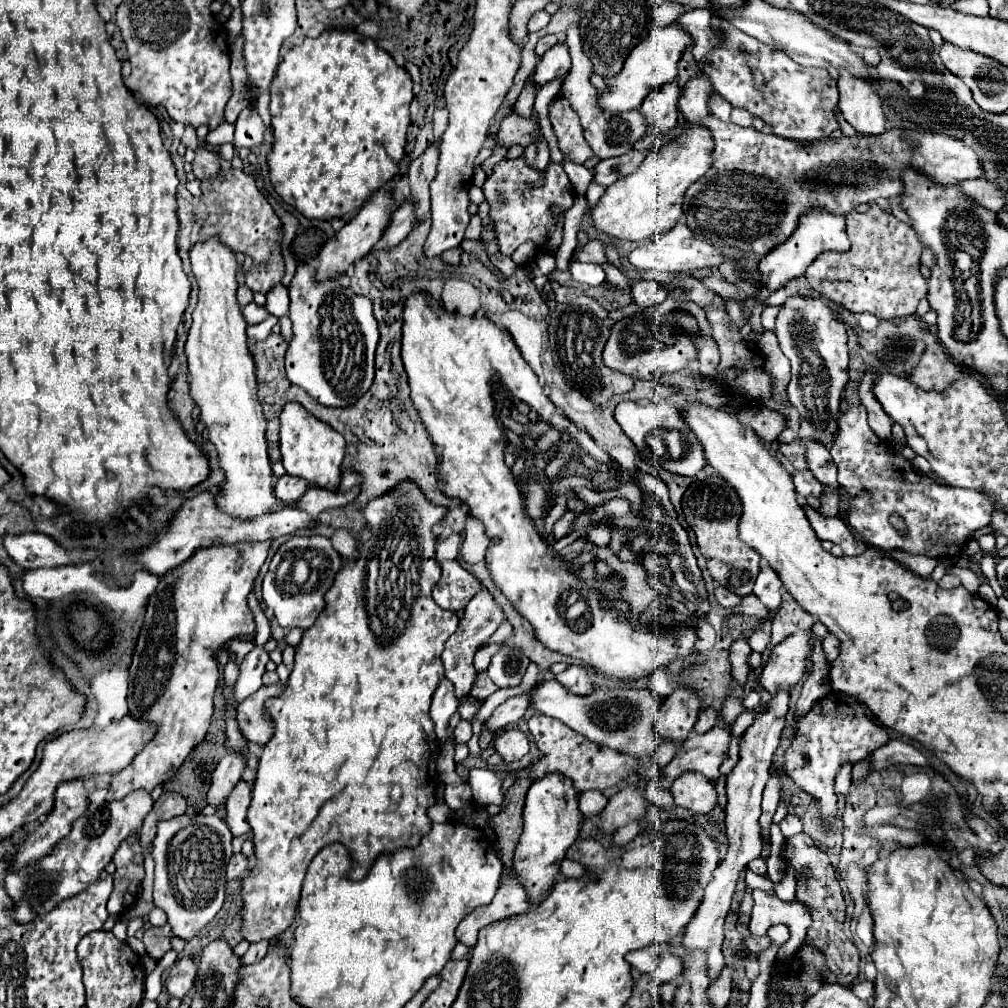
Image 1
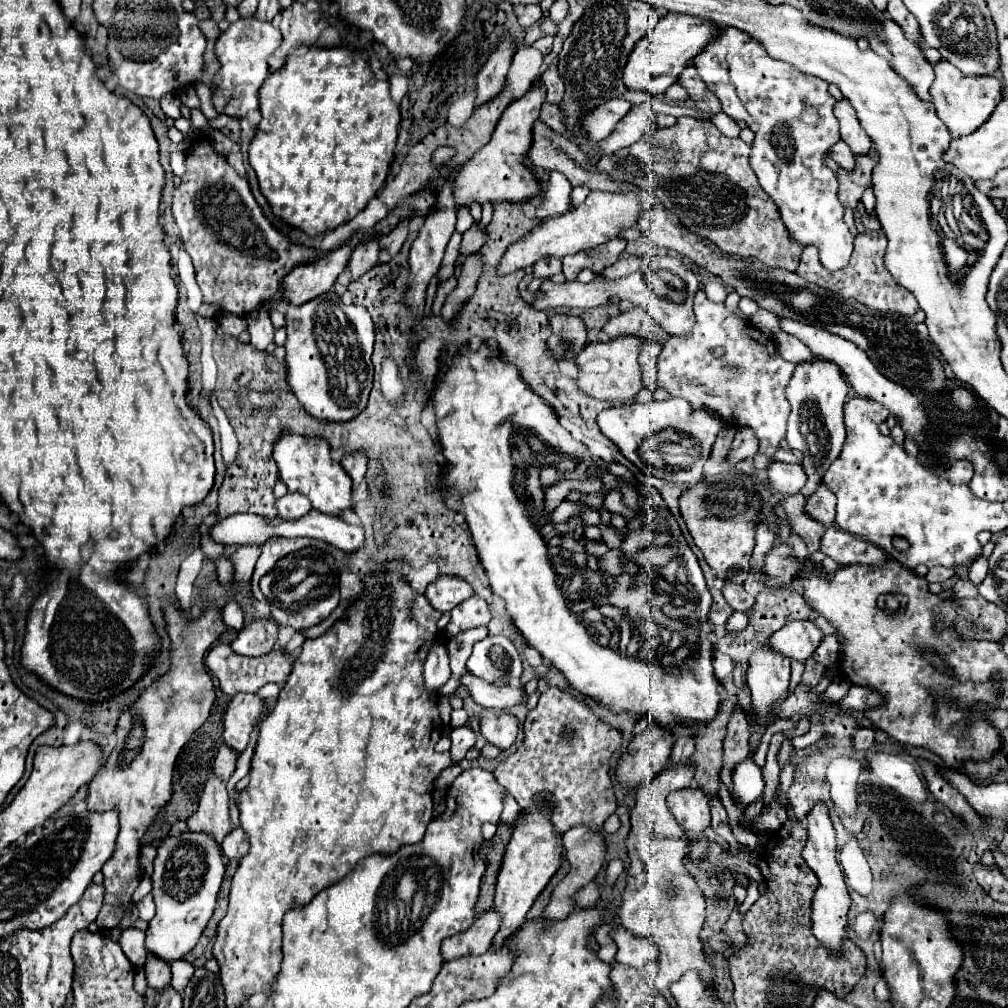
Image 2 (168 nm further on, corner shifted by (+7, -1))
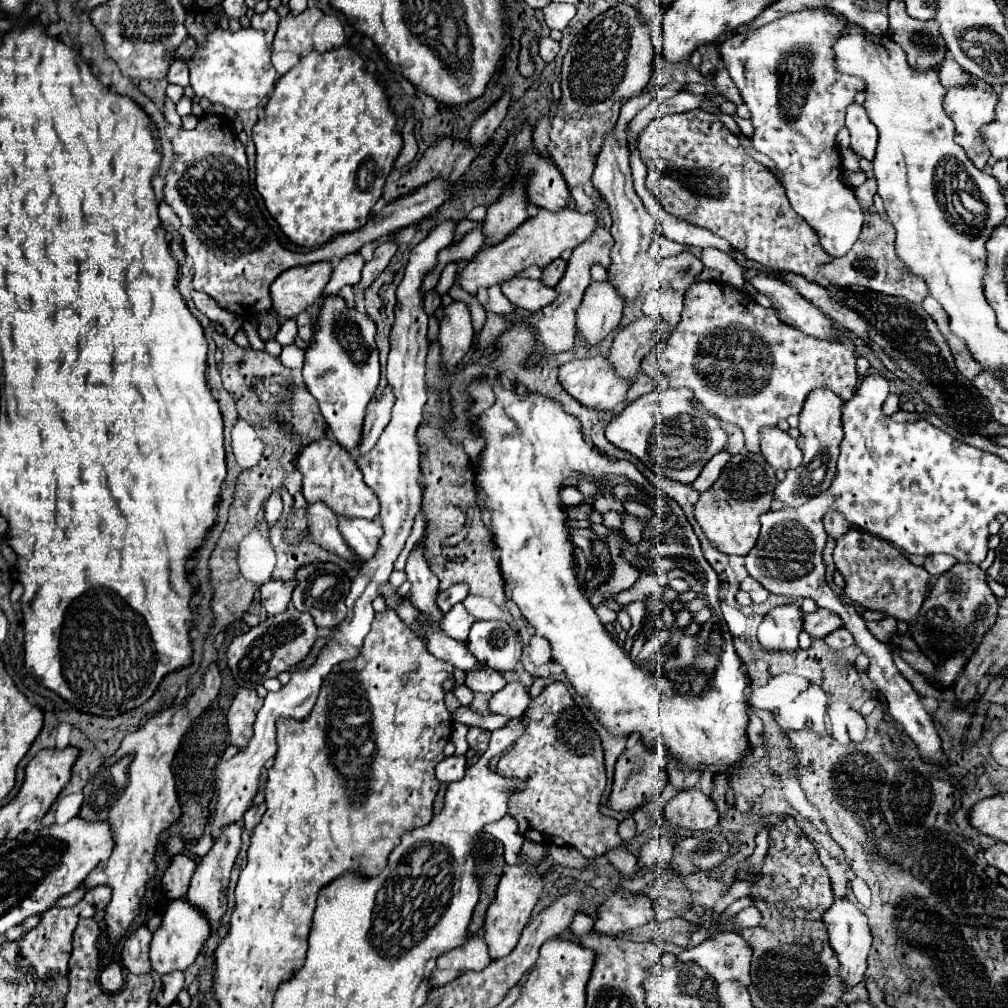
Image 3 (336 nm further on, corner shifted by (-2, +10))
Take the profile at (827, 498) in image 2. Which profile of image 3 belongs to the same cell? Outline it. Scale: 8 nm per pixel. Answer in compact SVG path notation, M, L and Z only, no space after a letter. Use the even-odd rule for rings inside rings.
M829 512L829 514L825 516L825 530L827 530L829 538L837 540L837 536L847 534L847 532L851 530L851 526L847 524L847 520L843 520L841 514L837 514L837 512Z

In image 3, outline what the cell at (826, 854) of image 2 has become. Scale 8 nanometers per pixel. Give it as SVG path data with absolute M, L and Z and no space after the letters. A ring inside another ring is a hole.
M835 896L833 906L823 914L823 922L829 932L831 948L835 950L835 954L839 958L839 966L841 966L839 978L843 980L843 990L849 990L863 980L863 974L867 970L867 954L871 948L871 932L867 926L867 918L861 914L861 910L853 902L849 902L841 896Z

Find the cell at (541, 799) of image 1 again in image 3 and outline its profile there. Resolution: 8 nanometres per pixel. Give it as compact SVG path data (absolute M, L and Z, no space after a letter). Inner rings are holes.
M525 842L523 844L523 854L521 854L523 864L505 868L507 872L499 882L497 896L495 896L493 904L489 906L489 910L487 910L485 926L483 926L483 936L487 936L487 946L489 946L489 952L491 952L491 960L507 956L515 948L515 944L517 944L517 940L521 936L521 930L529 922L531 910L535 908L539 892L541 892L541 888L545 884L543 876L539 872L539 860L543 856L545 856L545 846L543 844Z

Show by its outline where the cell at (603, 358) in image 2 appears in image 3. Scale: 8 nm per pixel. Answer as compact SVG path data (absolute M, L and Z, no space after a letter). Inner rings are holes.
M593 356L593 358L585 358L585 360L571 360L559 368L557 380L563 386L563 390L567 394L571 394L575 400L579 400L579 404L583 404L585 408L599 410L599 412L615 412L615 408L625 400L625 394L631 384L617 378L615 370L607 362L609 360L605 360L603 356Z

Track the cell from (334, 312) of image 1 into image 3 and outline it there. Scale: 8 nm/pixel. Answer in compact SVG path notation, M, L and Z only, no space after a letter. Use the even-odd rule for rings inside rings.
M331 296L319 310L315 336L305 354L303 380L307 390L317 400L335 440L345 450L355 450L361 444L365 408L377 390L379 350L375 346L375 332L375 322L367 314L347 308L343 298Z

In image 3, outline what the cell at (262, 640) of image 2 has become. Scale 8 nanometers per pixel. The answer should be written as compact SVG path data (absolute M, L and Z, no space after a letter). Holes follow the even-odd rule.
M271 578L269 582L265 582L259 588L259 596L261 596L261 606L267 610L269 616L275 616L279 612L283 612L291 600L295 584L287 582L287 580L279 580L279 578Z

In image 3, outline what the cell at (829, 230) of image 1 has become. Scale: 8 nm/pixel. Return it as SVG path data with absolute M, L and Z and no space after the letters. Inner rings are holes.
M805 8L767 26L761 26L759 30L735 34L719 48L725 68L739 88L747 108L751 110L751 122L755 126L755 150L769 156L777 170L783 172L783 186L793 210L815 230L823 250L833 258L839 258L851 250L863 226L863 210L855 198L853 188L839 180L843 166L835 146L835 136L845 124L845 108L855 100L857 92L865 90L863 80L841 74L835 68L835 54L831 52L831 44L835 44L835 36L839 36L841 30L843 20L839 20L839 16L831 10Z

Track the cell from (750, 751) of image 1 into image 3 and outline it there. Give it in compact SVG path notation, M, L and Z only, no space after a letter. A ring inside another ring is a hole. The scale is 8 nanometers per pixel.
M783 604L773 608L759 626L759 644L765 650L797 650L797 636L803 628L799 604Z

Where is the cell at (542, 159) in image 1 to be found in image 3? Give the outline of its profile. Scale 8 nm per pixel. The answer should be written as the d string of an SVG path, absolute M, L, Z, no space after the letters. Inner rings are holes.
M555 260L553 264L549 264L545 270L543 270L543 274L541 274L541 282L545 282L549 288L555 288L557 286L557 282L563 278L563 272L565 272L565 268L567 268L567 264L563 264L561 260Z

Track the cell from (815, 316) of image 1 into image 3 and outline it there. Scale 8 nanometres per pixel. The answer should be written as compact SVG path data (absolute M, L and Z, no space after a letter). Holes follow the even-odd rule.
M813 390L805 400L805 406L799 414L799 438L797 444L803 452L803 464L795 470L787 470L783 482L775 488L775 500L783 502L785 506L801 506L811 496L825 492L831 486L835 476L835 464L839 456L839 444L843 440L843 426L841 426L841 406L843 402L831 390Z

